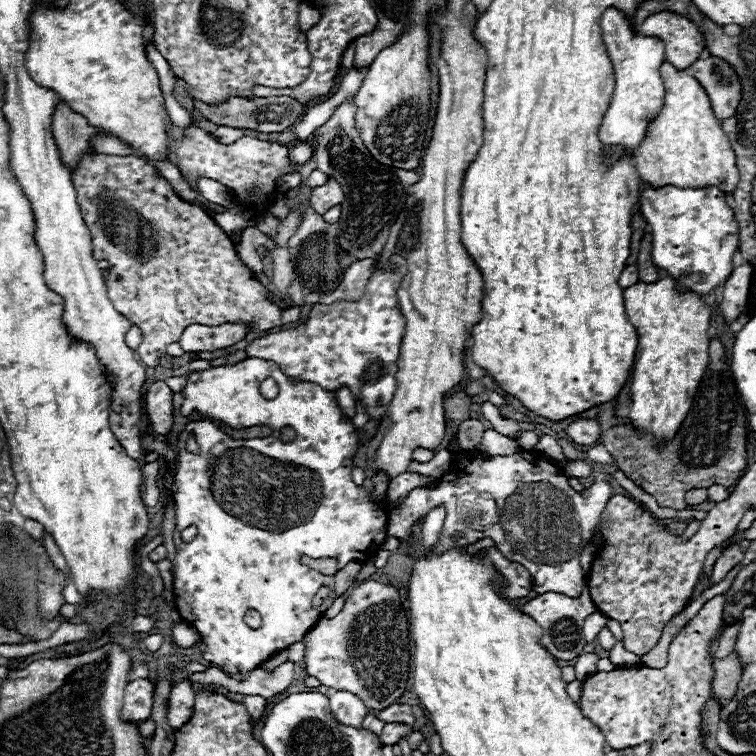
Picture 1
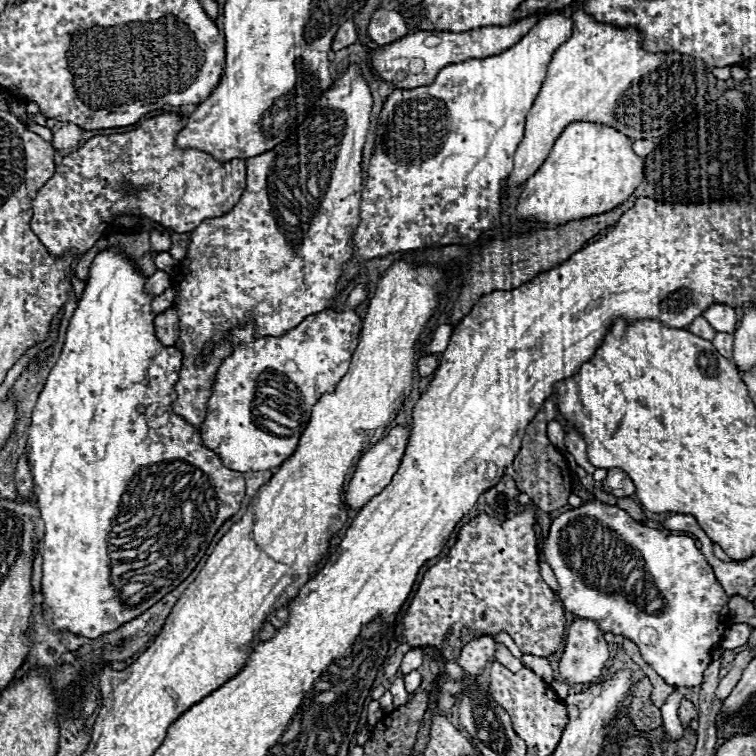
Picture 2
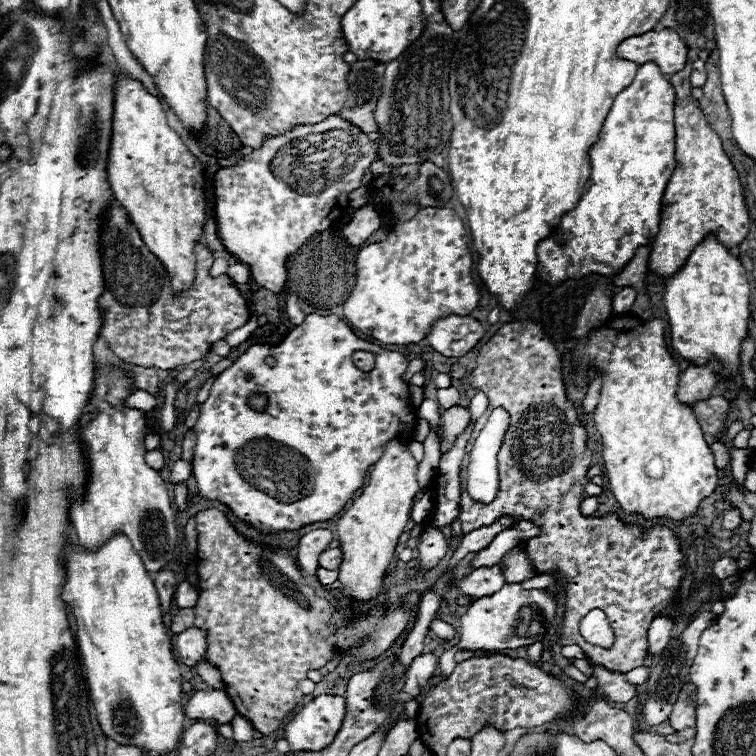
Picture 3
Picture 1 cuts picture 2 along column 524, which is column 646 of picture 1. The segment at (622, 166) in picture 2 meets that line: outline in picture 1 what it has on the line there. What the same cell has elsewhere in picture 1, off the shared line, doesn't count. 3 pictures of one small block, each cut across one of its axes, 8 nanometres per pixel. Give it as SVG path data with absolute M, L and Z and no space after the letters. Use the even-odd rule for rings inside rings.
M650 184L644 186L640 192L640 212L646 218L652 230L652 260L658 268L666 270L672 278L680 280L680 286L692 290L696 294L708 294L720 282L724 282L732 272L732 256L738 248L738 224L734 212L726 204L726 194L720 188L706 186L706 188L676 188L676 186L662 186L652 188Z

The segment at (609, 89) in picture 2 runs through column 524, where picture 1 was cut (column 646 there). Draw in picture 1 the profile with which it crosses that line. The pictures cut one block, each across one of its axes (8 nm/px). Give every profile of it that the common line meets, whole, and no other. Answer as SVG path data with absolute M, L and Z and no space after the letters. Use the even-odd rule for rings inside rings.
M670 62L660 66L660 76L664 82L664 106L648 124L646 136L634 150L634 166L640 178L654 188L700 188L712 184L726 194L734 192L740 180L736 154L730 148L720 120L712 112L704 88L698 80L694 80L694 76L690 76L688 70L678 70Z

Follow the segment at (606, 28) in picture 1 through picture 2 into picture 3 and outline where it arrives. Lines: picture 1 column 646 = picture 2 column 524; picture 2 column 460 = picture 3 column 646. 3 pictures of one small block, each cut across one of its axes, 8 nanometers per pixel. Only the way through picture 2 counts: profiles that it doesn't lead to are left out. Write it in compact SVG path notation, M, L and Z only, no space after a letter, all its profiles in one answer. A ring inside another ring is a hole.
M656 62L642 64L632 84L616 96L598 142L590 148L592 174L578 206L562 218L560 228L550 238L536 246L540 280L560 284L566 278L578 280L586 274L610 278L628 264L638 246L654 242L662 196L676 168L674 98L676 92Z

